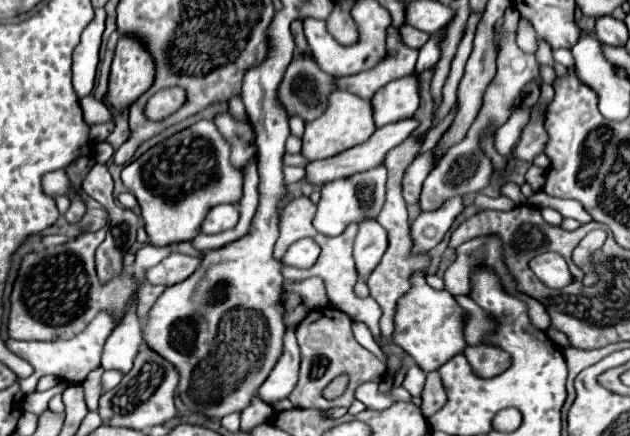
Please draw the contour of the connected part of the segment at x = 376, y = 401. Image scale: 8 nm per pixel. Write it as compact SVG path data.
M364 382L356 388L356 400L366 404L370 410L386 410L396 402L406 400L406 390L404 388L394 388L391 394L380 394L378 382Z

